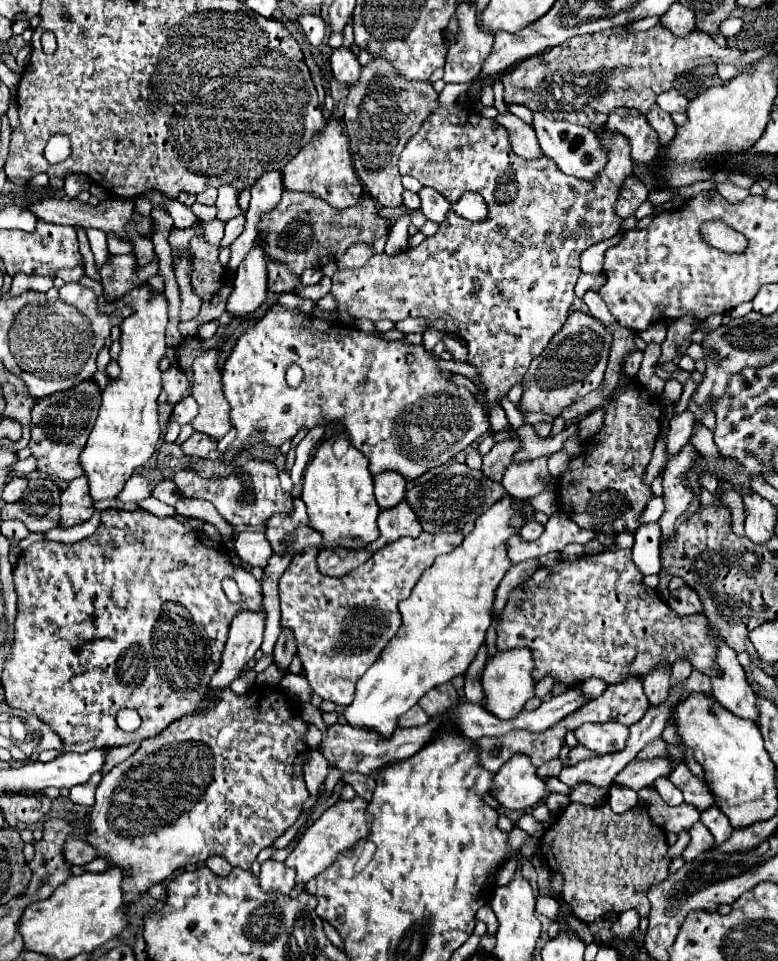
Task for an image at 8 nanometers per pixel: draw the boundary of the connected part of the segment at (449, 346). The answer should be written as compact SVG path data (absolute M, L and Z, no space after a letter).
M444 335L442 343L444 343L446 351L450 351L450 353L452 353L452 357L454 357L456 361L466 361L468 351L464 349L464 343L462 343L458 337L448 337L448 335Z

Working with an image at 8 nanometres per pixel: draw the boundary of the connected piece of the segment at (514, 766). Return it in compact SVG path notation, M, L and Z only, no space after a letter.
M516 753L512 761L506 761L494 775L492 795L506 809L528 809L542 801L546 793L544 781L538 777L530 757Z

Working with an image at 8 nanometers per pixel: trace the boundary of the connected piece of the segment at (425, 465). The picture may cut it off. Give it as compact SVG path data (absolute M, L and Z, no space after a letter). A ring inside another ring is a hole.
M272 305L266 315L238 339L222 369L222 383L224 395L232 407L232 425L238 431L224 461L232 461L234 455L248 445L248 437L254 429L266 431L266 443L282 445L302 427L312 429L320 421L328 423L338 419L344 423L352 445L368 457L374 475L382 471L398 471L406 479L416 479L428 469L446 463L490 429L488 417L474 395L466 387L460 387L458 391L458 385L440 377L436 359L432 353L426 353L422 345L376 339L364 331L348 331L338 323L326 323L302 311L288 311L282 305ZM408 353L414 355L414 363L406 361ZM292 363L300 365L304 371L304 381L296 389L288 387L284 379L284 373Z

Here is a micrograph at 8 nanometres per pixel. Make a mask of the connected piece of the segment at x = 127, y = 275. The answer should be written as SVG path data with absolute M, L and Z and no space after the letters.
M130 253L128 255L118 255L118 257L108 257L104 267L100 269L104 295L110 301L116 301L122 295L126 295L130 289L134 289L138 283L144 283L156 271L158 271L158 263L136 269L134 255L130 255Z

